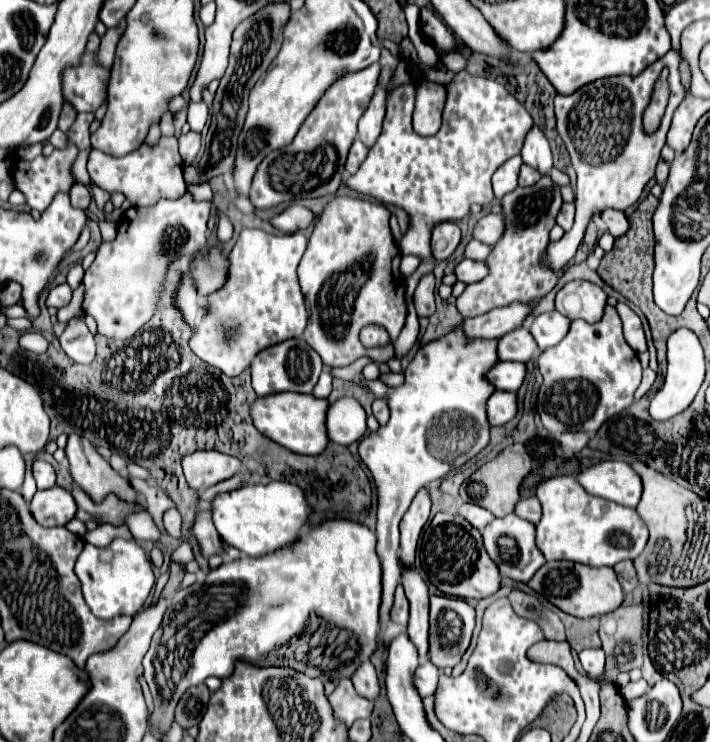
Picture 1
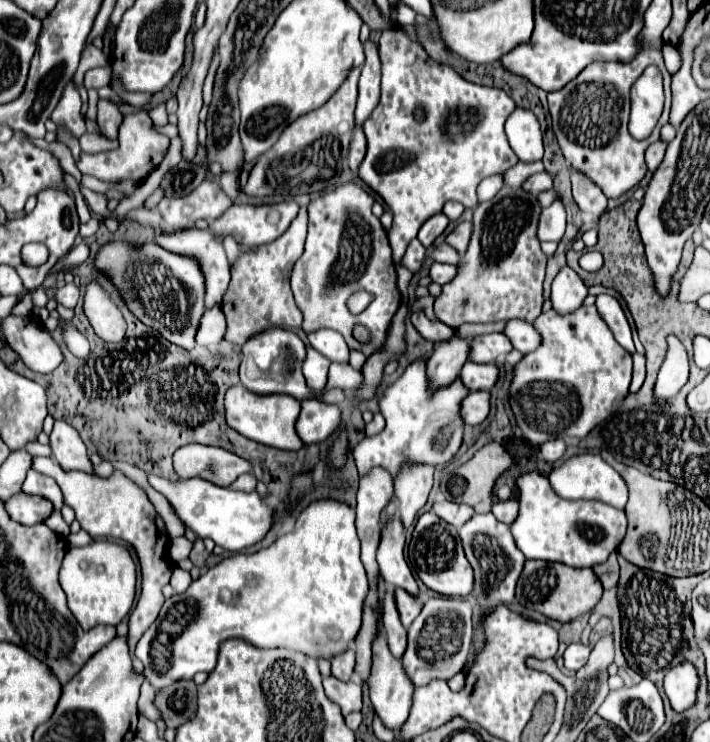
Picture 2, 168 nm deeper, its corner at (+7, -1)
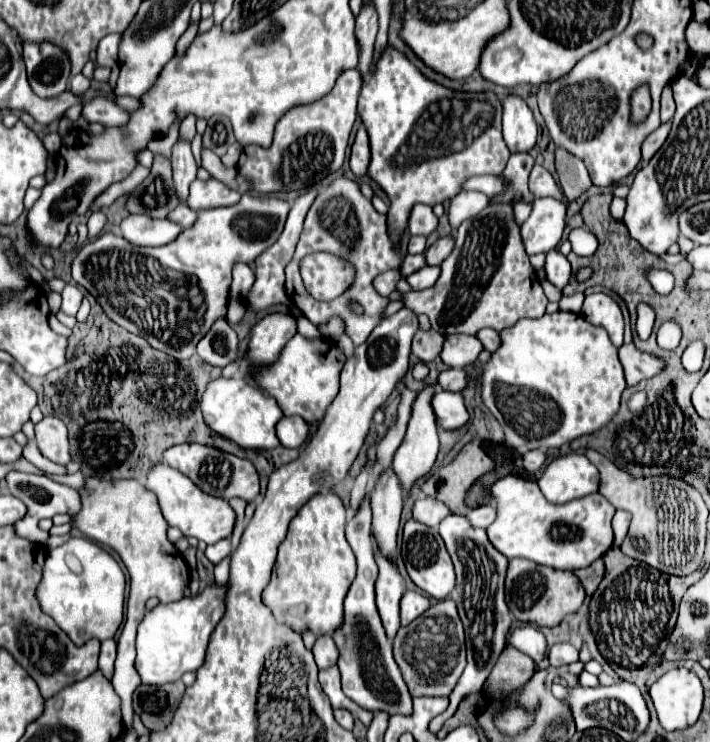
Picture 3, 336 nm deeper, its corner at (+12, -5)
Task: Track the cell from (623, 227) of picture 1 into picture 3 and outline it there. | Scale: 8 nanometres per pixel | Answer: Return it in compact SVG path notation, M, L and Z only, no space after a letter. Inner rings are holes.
M556 149L556 171L560 177L562 191L570 203L592 187L586 165L564 149Z

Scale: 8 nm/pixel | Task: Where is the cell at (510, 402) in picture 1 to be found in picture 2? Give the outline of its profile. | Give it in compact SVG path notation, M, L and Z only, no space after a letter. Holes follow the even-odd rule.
M471 391L469 397L461 401L461 419L467 425L481 425L489 415L489 393Z

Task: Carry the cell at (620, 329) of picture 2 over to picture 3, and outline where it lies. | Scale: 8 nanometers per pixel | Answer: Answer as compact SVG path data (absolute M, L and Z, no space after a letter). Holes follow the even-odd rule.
M604 293L586 295L584 307L582 307L582 317L596 327L604 327L608 331L610 341L616 347L620 347L624 343L622 341L622 335L624 335L622 311L610 295L604 295Z

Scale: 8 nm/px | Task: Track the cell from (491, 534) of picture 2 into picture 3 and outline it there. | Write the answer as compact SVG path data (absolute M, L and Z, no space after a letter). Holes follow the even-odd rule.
M448 515L438 529L456 567L456 589L452 591L450 597L456 601L460 619L464 623L466 653L468 653L468 665L458 685L450 693L450 707L446 713L452 717L458 703L466 695L482 691L482 685L488 679L498 655L506 647L506 635L512 623L512 613L504 601L504 579L508 569L508 557L500 555L500 551L496 551L496 547L490 545L486 529L476 529L468 525L468 519L462 515Z

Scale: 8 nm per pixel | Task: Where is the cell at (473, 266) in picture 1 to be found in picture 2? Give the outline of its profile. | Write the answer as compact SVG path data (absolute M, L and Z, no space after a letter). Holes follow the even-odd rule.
M433 263L429 269L429 277L433 283L445 285L445 281L453 279L453 273L457 273L455 265L447 265L447 263Z

